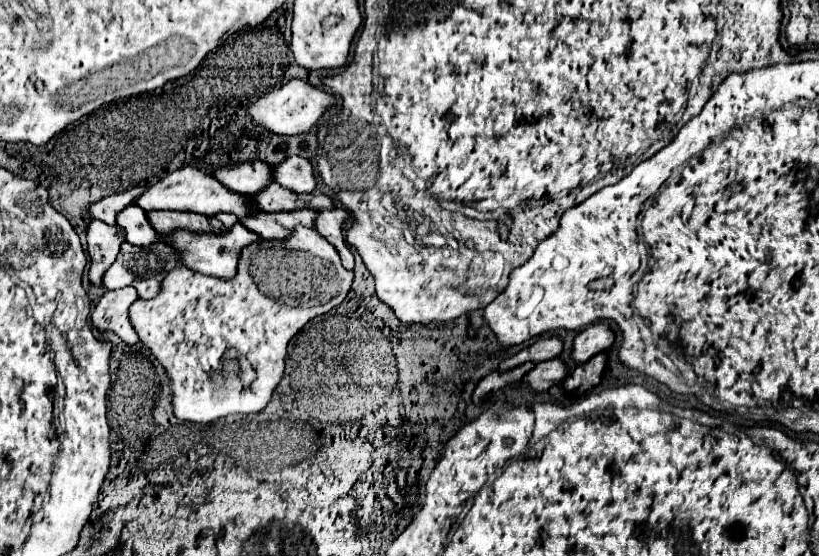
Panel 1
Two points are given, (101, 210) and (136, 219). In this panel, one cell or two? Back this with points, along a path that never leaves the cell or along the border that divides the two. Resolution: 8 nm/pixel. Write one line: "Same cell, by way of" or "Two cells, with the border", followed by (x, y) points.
Two cells, with the border (116, 224), (116, 217), (118, 216), (118, 213), (121, 213), (126, 207), (135, 204)

